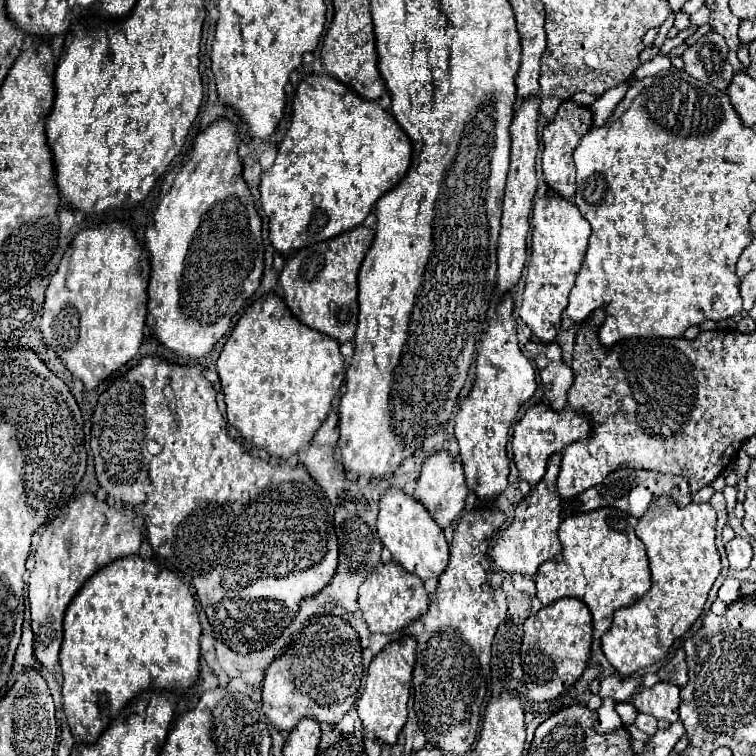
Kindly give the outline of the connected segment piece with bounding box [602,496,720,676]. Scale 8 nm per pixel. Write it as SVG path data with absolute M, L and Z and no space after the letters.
M660 496L648 512L638 520L636 536L644 542L648 560L650 560L650 572L652 572L652 588L646 596L642 596L636 604L622 608L614 614L614 622L608 628L608 632L602 636L602 652L608 658L608 662L620 672L622 676L630 676L642 668L650 668L652 664L660 662L672 642L680 636L684 636L692 624L702 616L708 592L720 574L720 554L714 546L714 528L716 528L716 512L714 508L706 504L690 504L684 508L678 508L670 496Z

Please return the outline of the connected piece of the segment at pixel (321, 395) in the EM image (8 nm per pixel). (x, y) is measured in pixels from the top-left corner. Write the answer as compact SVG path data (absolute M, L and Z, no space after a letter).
M264 294L244 312L224 344L216 366L228 424L240 432L244 442L266 450L268 456L276 456L278 460L286 460L310 444L332 408L334 394L344 382L344 358L338 350L338 342L296 320L276 294Z

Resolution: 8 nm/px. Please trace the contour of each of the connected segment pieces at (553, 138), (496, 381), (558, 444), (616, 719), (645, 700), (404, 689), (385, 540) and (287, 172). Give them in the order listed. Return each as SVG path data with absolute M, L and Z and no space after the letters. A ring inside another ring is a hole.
M566 100L560 108L556 118L544 128L542 132L542 142L544 142L544 152L542 152L542 172L544 172L544 182L548 188L562 196L562 198L572 198L576 192L576 170L574 170L574 150L580 142L580 138L592 128L592 112L588 106L576 106L572 100ZM582 130L582 134L580 134Z
M506 294L496 310L496 318L486 330L486 338L480 342L474 386L470 394L462 400L456 414L454 434L460 444L460 460L466 474L466 486L480 500L494 500L506 490L508 432L520 406L536 392L536 372L530 360L518 348L516 320L512 316L512 310L512 298Z
M536 404L528 408L526 414L516 422L514 438L512 438L512 454L514 454L514 462L520 472L520 478L534 488L546 472L548 458L558 450L564 450L568 444L588 438L588 432L590 432L590 424L576 410L566 408L566 410L554 412L544 404Z
M608 698L598 708L598 720L596 720L596 726L594 728L596 728L596 732L602 734L602 732L614 730L618 726L622 726L622 720L620 720L620 716L616 712L616 702L612 698Z
M658 682L648 690L640 690L634 694L632 702L638 712L652 714L658 720L676 722L678 720L678 706L680 706L680 688L670 682Z
M402 636L390 642L370 664L364 692L358 702L358 716L364 730L376 734L376 738L388 746L394 746L400 730L406 724L406 702L410 694L410 678L414 668L414 648L416 640L412 636Z
M388 488L380 498L378 536L382 544L392 552L392 560L398 562L404 570L420 576L424 582L428 578L438 578L448 566L450 552L442 528L428 516L428 510L424 506L420 506L412 496L404 494L398 488Z
M308 76L296 90L296 98L294 98L294 110L292 110L292 122L290 122L290 128L278 148L278 154L276 159L268 172L262 174L262 182L260 182L260 204L262 204L262 210L268 218L268 230L270 230L270 242L274 246L274 250L280 254L280 256L290 256L292 252L304 248L304 246L310 246L312 242L324 242L326 238L334 238L336 234L342 234L344 230L352 230L356 226L360 226L364 222L364 218L370 214L370 210L374 208L376 200L386 194L388 190L396 188L400 184L400 180L406 176L406 170L410 166L410 158L412 158L412 144L410 144L410 138L404 134L404 130L396 124L396 120L384 110L378 106L378 102L368 102L368 100L362 100L358 98L356 92L344 88L344 84L340 84L338 80L334 80L332 76Z

